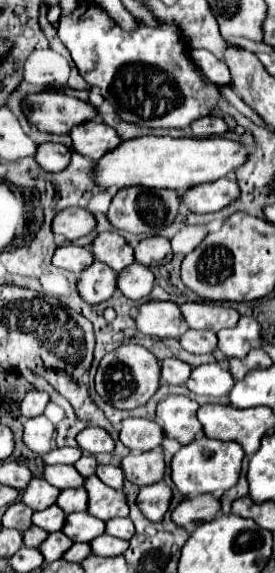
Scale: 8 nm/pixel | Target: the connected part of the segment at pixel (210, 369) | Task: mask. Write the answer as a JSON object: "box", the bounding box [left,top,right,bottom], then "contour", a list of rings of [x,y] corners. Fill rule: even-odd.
{"box":[185,362,233,396],"contour":[[[217,362],[193,368],[189,380],[185,382],[185,386],[199,396],[227,396],[233,384],[233,376],[227,370],[223,370]]]}

